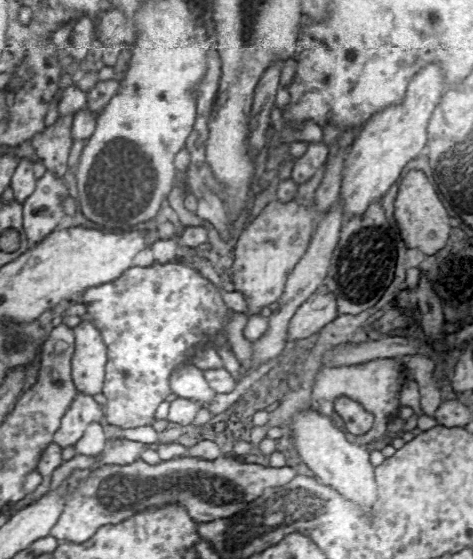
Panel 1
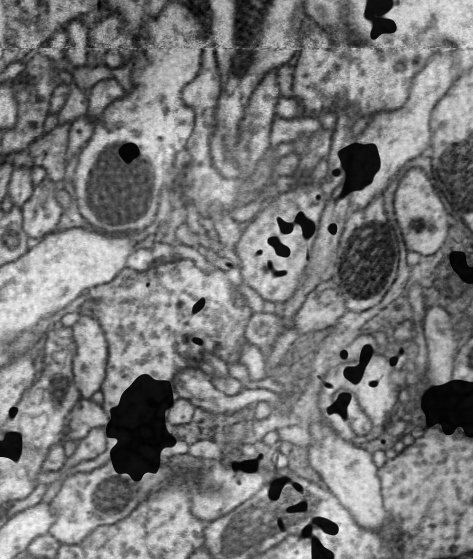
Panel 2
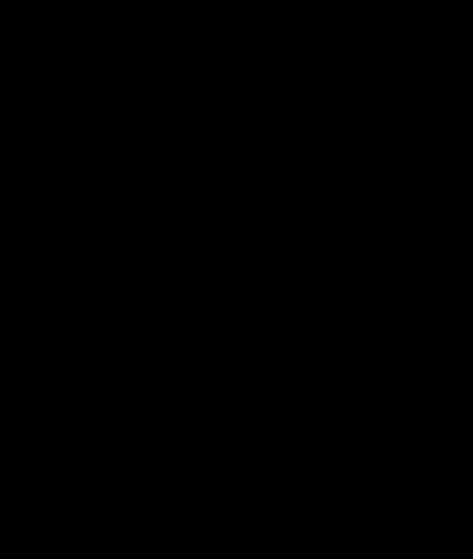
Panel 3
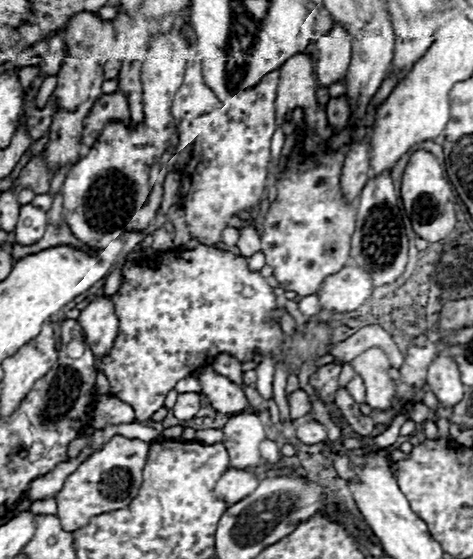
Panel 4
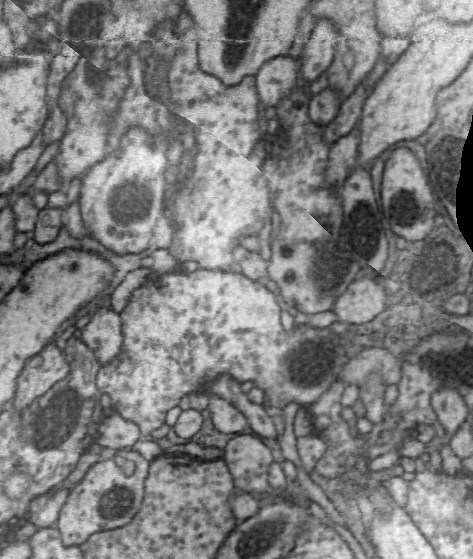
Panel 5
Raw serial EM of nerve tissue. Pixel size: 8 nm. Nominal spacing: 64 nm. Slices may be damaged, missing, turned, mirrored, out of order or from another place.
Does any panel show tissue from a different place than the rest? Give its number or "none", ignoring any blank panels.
none

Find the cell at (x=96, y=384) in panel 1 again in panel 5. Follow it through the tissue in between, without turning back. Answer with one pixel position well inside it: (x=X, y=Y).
(x=104, y=335)

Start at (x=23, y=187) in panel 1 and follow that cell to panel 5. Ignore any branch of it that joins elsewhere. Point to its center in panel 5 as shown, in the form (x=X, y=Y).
(x=26, y=214)

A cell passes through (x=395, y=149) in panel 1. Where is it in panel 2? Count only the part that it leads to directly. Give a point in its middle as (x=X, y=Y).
(x=394, y=138)

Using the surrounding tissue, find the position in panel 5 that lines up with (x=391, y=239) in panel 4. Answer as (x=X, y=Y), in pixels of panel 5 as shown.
(x=371, y=242)

